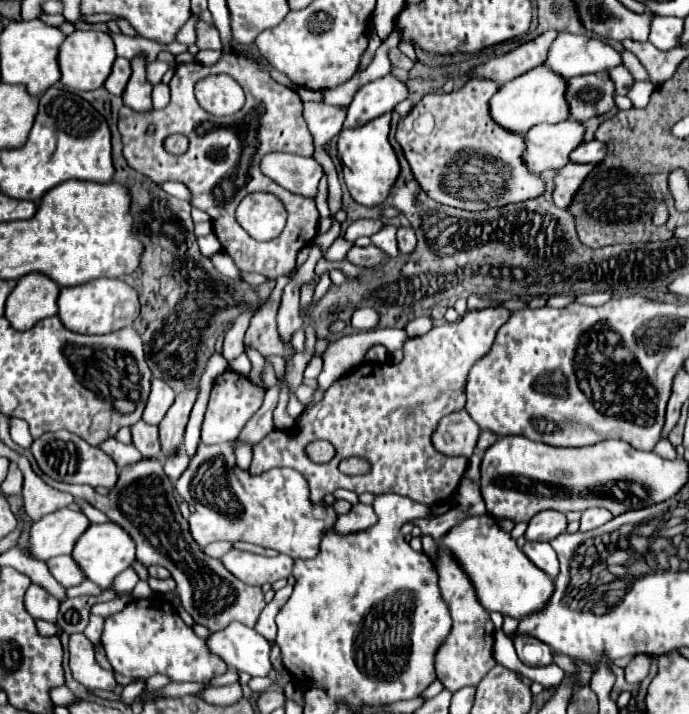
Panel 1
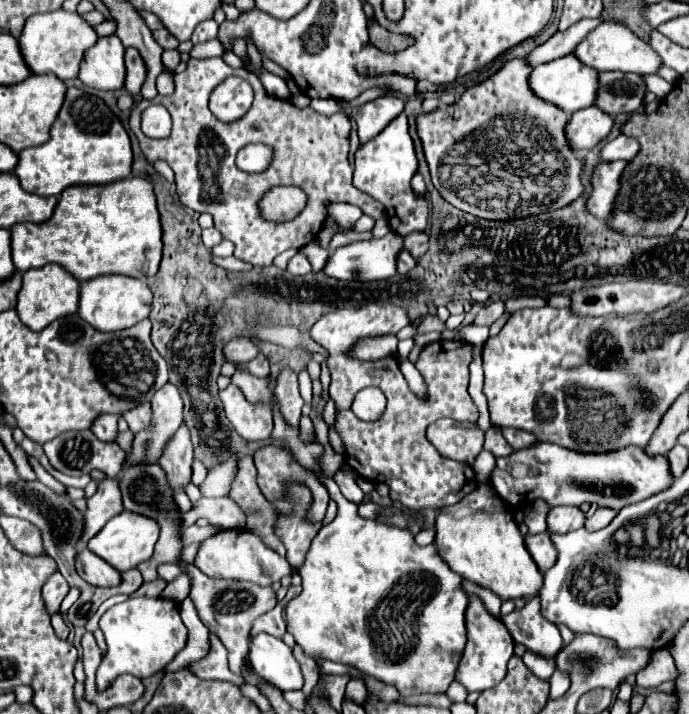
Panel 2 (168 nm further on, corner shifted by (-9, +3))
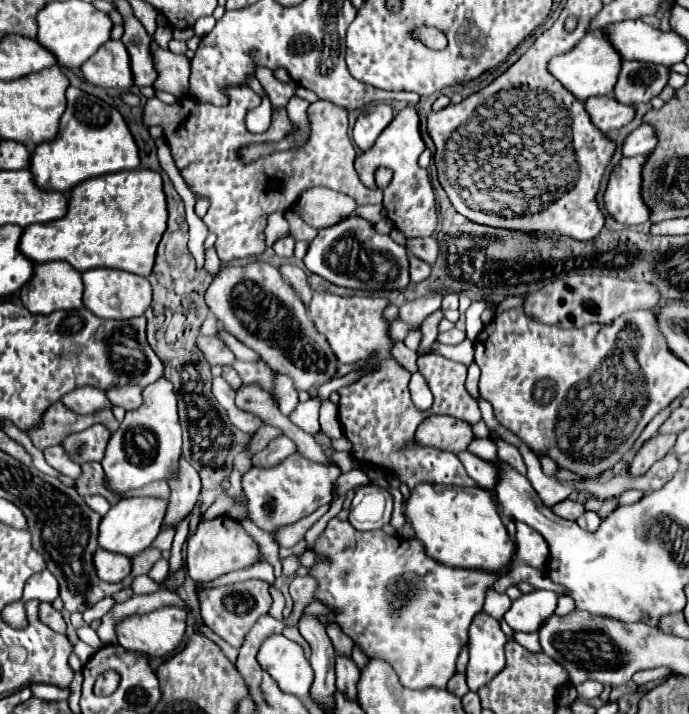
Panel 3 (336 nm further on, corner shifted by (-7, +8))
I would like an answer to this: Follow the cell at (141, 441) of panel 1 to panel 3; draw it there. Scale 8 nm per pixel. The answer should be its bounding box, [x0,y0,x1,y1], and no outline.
[107,385,143,411]

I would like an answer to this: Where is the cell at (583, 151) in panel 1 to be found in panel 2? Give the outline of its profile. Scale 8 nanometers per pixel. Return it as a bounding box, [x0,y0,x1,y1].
[601,134,639,162]

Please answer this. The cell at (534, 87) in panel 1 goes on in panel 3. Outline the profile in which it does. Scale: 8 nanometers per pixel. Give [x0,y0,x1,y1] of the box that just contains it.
[547,29,621,101]

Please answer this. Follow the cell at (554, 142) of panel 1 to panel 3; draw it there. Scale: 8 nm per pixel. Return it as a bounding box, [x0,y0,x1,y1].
[585,97,635,135]

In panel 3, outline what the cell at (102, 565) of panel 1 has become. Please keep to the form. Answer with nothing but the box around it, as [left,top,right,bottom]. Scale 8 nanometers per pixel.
[97,497,167,557]

